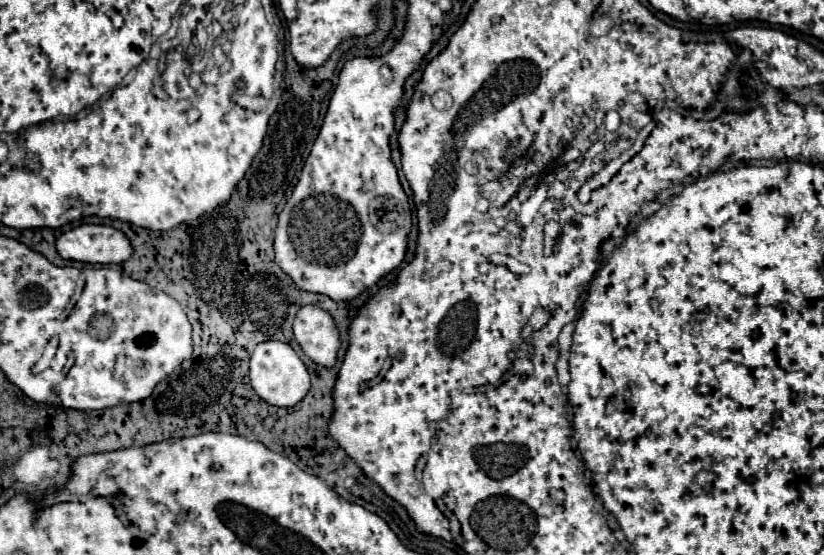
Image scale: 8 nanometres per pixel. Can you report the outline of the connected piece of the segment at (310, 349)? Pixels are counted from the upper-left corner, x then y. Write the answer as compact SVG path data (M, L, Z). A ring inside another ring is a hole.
M314 305L302 307L294 319L294 335L302 351L314 363L322 367L332 367L336 363L340 337L332 317L324 309Z

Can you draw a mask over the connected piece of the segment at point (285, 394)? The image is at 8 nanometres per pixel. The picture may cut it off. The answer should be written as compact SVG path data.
M264 341L258 343L250 357L250 383L254 393L268 405L286 407L296 405L310 389L310 375L306 365L300 361L296 351L282 341Z

